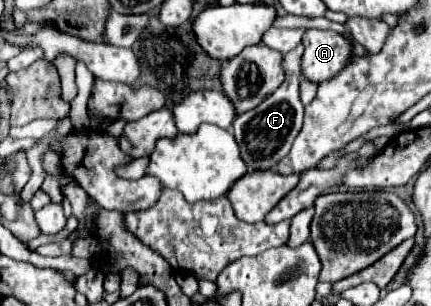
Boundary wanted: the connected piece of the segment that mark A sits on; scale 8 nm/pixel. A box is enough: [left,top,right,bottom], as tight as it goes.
[302,30,352,82]

